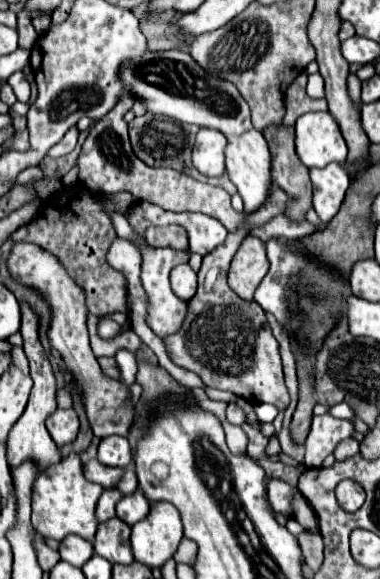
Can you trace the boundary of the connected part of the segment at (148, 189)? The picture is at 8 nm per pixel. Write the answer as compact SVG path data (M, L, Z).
M130 100L124 102L124 104L116 104L112 108L112 112L108 112L102 120L92 124L90 134L84 142L80 158L78 158L78 166L80 166L78 180L82 184L88 184L88 188L100 190L100 192L106 192L106 194L126 190L126 192L134 194L138 200L156 204L164 210L202 212L202 214L208 214L208 216L220 220L226 226L228 232L236 232L246 222L246 218L244 218L242 212L236 212L232 208L230 194L226 190L222 190L220 186L198 182L192 176L188 176L184 172L178 172L174 168L148 166L132 152L130 138L128 138L128 126L122 118L132 108L132 104L134 102L130 102Z

